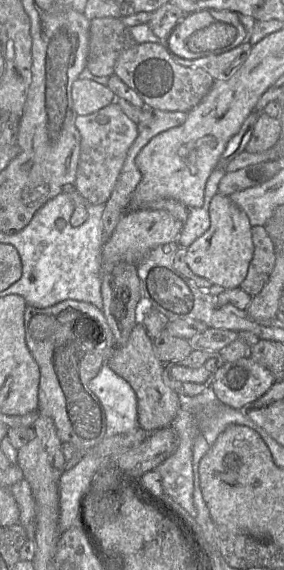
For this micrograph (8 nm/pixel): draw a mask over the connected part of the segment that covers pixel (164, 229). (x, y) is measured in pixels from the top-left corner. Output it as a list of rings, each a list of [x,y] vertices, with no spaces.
[[[131,209],[125,211],[112,235],[103,244],[102,276],[103,273],[111,273],[113,267],[121,261],[137,265],[156,246],[168,242],[177,242],[184,224],[164,210]]]

